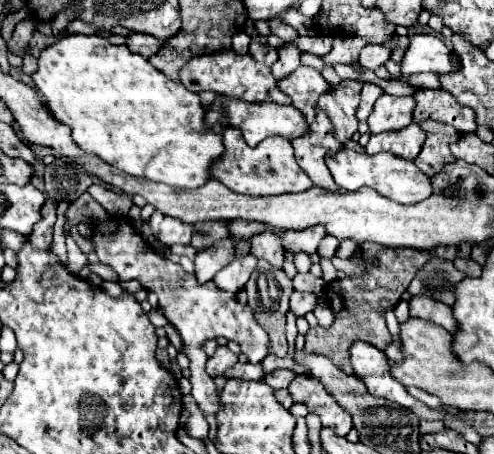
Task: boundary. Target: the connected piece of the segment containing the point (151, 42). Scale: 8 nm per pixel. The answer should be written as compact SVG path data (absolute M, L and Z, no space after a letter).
M132 33L130 37L128 37L128 41L126 41L126 45L132 49L132 51L136 51L136 53L140 53L144 59L150 59L156 51L160 51L160 47L164 45L164 41L160 41L160 39L156 39L156 37L152 37L152 35L142 35L142 33Z

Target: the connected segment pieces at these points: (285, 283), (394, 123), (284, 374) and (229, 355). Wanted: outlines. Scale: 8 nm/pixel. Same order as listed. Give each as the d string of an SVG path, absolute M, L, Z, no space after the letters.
M282 269L254 273L246 283L248 305L252 305L258 323L268 331L270 335L268 353L276 357L284 357L288 353L284 331L288 299L292 291L294 291L292 279Z
M384 93L380 99L376 99L374 109L368 117L370 133L384 133L384 131L398 131L404 129L412 121L414 111L414 99L408 97L396 97Z
M276 369L276 371L266 373L266 375L264 375L264 381L266 381L272 389L282 389L282 387L288 387L294 377L296 377L296 373L290 371L290 369Z
M218 347L216 353L208 359L206 371L210 377L218 377L218 375L224 375L228 367L234 367L236 363L238 363L238 355L234 355L228 347Z

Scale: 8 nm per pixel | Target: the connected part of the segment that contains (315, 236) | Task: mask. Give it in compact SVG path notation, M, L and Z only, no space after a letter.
M310 227L308 231L280 231L280 237L282 237L284 249L292 253L304 251L312 255L318 251L318 245L326 237L326 231L324 227Z

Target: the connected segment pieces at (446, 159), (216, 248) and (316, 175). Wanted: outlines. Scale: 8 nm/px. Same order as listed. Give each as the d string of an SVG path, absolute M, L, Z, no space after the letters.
M432 119L420 123L420 127L426 131L426 141L414 163L428 177L432 177L434 173L439 173L444 165L456 160L448 151L448 146L458 141L460 133L454 127Z
M220 239L220 243L214 243L208 251L196 253L196 277L198 283L212 281L214 275L228 265L236 257L236 241L234 239Z
M316 107L316 119L308 127L308 135L300 135L300 139L292 139L292 147L296 151L296 161L304 169L304 173L312 179L316 187L324 187L336 191L336 183L324 163L328 151L342 149L340 141L332 133L332 121L324 111Z

